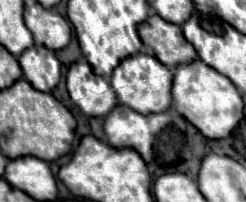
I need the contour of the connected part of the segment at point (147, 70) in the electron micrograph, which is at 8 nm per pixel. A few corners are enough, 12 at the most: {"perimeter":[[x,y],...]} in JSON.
{"perimeter":[[147,53],[111,75],[119,103],[169,109],[171,71]]}

